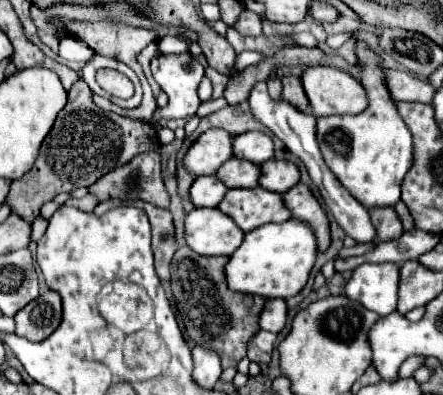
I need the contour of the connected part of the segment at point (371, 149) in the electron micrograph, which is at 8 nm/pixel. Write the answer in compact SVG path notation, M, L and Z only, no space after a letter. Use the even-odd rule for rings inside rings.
M355 41L355 67L363 75L371 105L359 115L331 115L317 117L317 141L325 163L343 181L343 187L359 199L367 209L393 207L401 197L401 181L413 165L413 139L405 121L401 119L395 101L387 89L383 57L365 41Z

